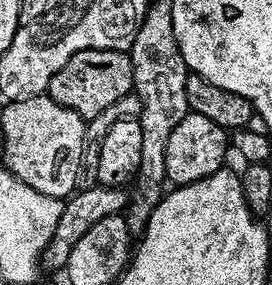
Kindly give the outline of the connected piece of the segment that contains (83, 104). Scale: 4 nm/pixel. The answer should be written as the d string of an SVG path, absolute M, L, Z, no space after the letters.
M83 50L74 52L50 80L46 94L58 104L78 112L89 120L109 108L110 104L133 93L132 56L122 50Z

